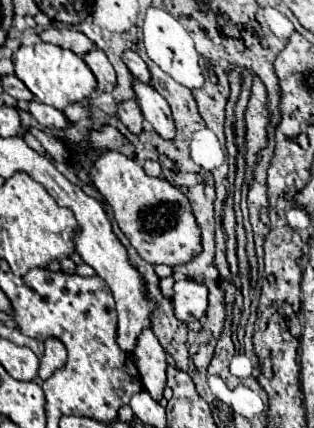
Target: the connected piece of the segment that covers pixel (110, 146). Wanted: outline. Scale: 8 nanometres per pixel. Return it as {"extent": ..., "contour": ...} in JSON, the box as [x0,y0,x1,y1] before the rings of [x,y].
{"extent":[90,126,134,156],"contour":[[[104,126],[102,130],[92,132],[90,142],[94,148],[106,148],[106,150],[122,150],[126,156],[134,156],[132,144],[112,126]]]}

